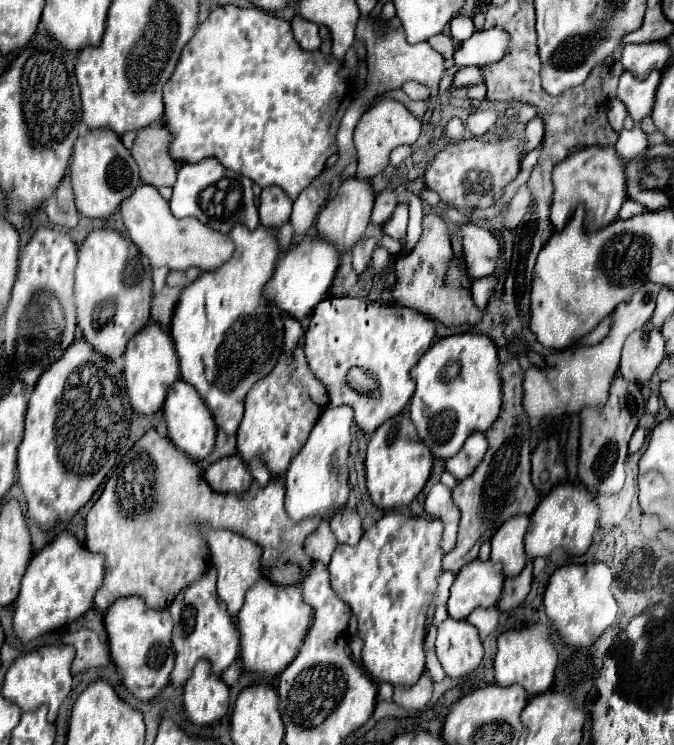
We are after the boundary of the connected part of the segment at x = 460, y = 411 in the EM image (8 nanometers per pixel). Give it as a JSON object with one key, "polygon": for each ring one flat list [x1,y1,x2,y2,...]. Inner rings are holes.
{"polygon":[[454,334,438,340,412,368,416,392,410,400,410,418,418,438,436,458,454,456,472,432,486,432,498,418,502,384,498,350,484,334]]}

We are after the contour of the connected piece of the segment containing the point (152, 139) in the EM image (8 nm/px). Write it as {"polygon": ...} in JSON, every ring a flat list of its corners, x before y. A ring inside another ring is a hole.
{"polygon":[[146,126,138,130,132,156,140,166,140,178,156,188,172,186,176,180,176,160,168,154,170,132,164,126]]}

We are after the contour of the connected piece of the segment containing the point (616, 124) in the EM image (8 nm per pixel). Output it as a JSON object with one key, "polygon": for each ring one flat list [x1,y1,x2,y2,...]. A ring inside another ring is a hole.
{"polygon":[[612,98,610,100,610,108,608,108,608,122,610,126,620,132,622,130,622,124,624,124,624,118,626,118,626,106,618,100,618,98]]}

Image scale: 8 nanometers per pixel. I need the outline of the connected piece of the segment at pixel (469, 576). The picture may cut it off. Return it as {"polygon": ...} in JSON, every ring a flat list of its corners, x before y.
{"polygon":[[474,560,466,564,450,590,448,614,454,620,464,620,474,608,496,606,504,586,502,572,488,560]]}

